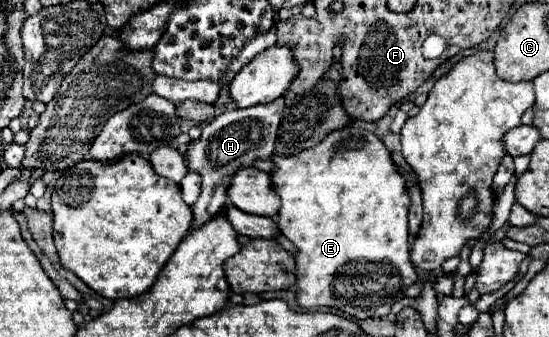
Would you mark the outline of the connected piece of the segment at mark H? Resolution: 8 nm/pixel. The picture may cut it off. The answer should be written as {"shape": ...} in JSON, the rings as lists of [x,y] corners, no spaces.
{"shape":[[[277,98],[267,104],[255,104],[251,108],[241,108],[241,110],[227,110],[219,114],[213,122],[203,126],[203,134],[199,140],[191,142],[187,148],[187,166],[195,172],[201,174],[203,184],[201,184],[201,196],[193,204],[193,228],[201,228],[205,222],[209,222],[213,216],[217,216],[225,202],[227,202],[227,184],[231,180],[231,174],[237,168],[251,166],[257,158],[267,160],[273,154],[275,138],[277,138],[277,128],[281,122],[281,112],[285,104],[283,98]]]}

